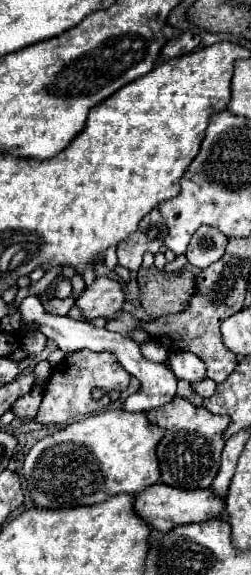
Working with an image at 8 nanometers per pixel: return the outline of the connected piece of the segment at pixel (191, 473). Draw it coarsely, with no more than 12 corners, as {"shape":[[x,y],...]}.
{"shape":[[177,397],[147,411],[165,431],[161,481],[211,487],[229,415]]}

